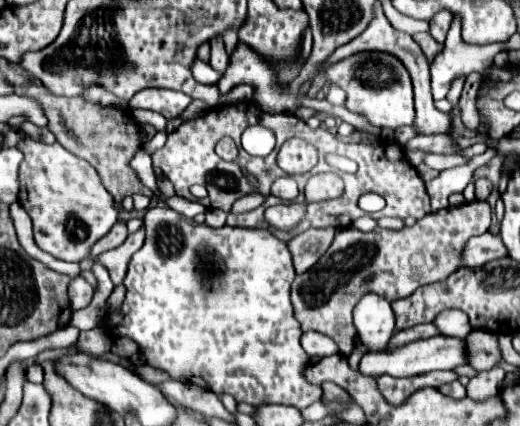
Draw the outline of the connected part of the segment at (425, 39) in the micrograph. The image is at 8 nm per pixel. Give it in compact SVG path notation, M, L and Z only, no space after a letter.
M414 34L414 40L420 44L422 52L428 56L428 60L432 62L434 56L442 50L442 44L438 44L430 34Z

